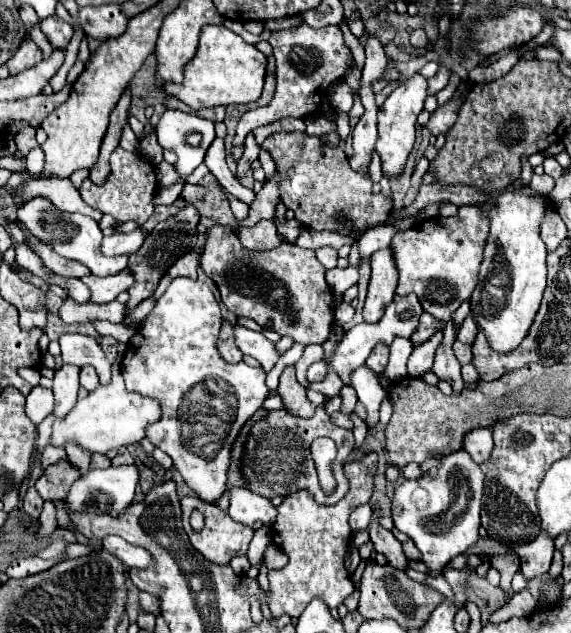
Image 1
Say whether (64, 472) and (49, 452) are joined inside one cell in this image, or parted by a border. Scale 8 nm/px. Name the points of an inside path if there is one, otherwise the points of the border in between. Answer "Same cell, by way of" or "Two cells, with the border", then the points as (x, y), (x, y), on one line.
Two cells, with the border (43, 471), (45, 471), (47, 467), (50, 467), (51, 465), (58, 463), (61, 459), (66, 458)

